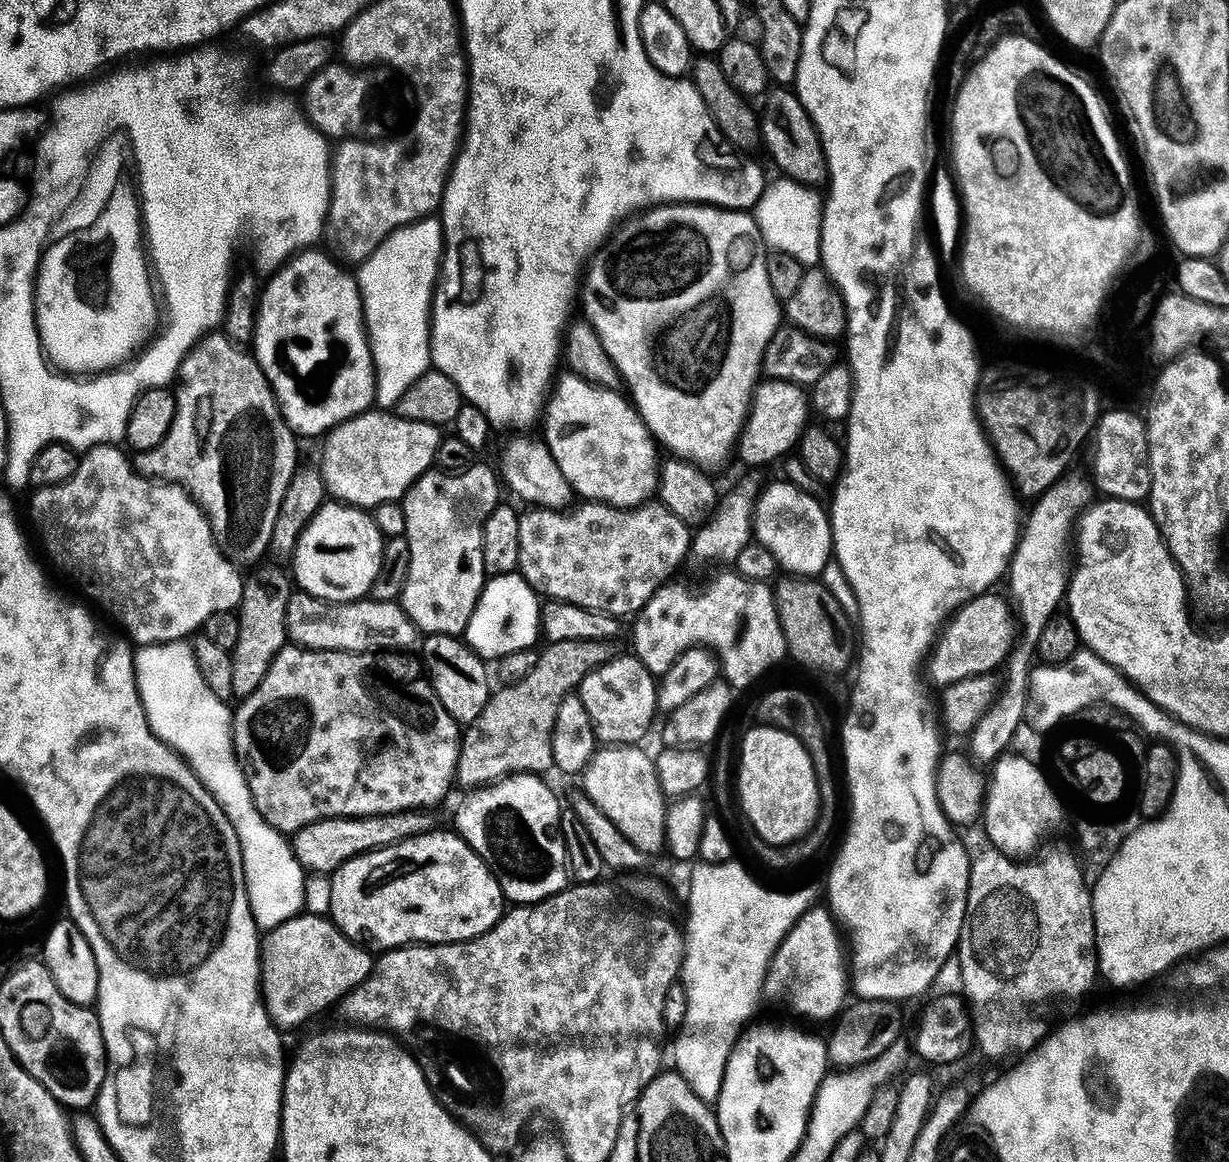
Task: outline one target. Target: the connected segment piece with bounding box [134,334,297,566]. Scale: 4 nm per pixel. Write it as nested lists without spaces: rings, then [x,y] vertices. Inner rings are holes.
[[[208,334],[201,339],[188,353],[178,373],[178,383],[174,388],[176,417],[174,426],[170,426],[170,434],[166,434],[166,442],[154,450],[139,453],[134,465],[147,480],[183,488],[203,510],[224,555],[237,566],[256,566],[263,561],[260,559],[264,555],[269,555],[280,511],[297,471],[292,468],[250,466],[220,468],[220,455],[216,458],[216,464],[212,460],[212,464],[204,466],[204,460],[200,458],[202,438],[198,438],[200,430],[208,432],[202,436],[206,436],[206,448],[212,448],[216,438],[226,434],[228,420],[235,420],[237,410],[245,410],[248,404],[277,404],[255,355],[248,353],[247,356],[244,352],[247,351],[233,344],[224,334]]]

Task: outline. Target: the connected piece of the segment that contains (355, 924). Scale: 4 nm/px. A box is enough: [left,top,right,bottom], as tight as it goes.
[330,830,506,954]

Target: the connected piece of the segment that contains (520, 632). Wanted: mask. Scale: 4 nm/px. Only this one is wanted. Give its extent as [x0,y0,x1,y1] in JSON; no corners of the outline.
[466,574,542,660]

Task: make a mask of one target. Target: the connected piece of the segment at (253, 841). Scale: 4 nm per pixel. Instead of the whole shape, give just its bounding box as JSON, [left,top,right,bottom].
[135,642,306,930]

